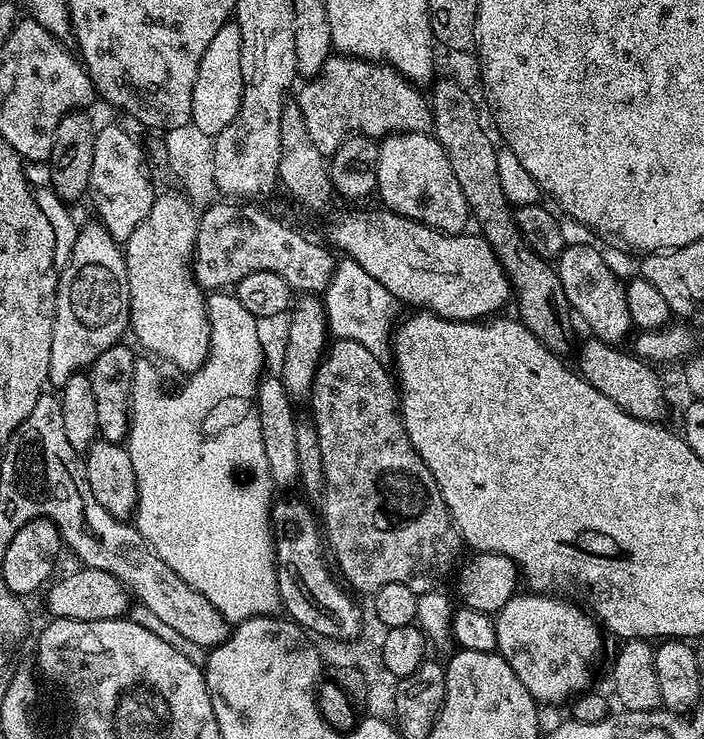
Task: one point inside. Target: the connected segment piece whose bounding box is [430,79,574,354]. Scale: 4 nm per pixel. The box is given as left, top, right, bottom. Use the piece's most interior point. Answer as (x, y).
(544, 309)

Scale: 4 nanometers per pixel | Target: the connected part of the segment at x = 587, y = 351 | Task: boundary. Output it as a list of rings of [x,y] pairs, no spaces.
[[[588,338],[580,348],[580,377],[590,382],[598,394],[606,394],[614,406],[626,410],[626,414],[639,420],[659,421],[664,412],[664,392],[660,389],[660,376],[655,372],[657,369],[631,351],[624,350],[623,347]]]

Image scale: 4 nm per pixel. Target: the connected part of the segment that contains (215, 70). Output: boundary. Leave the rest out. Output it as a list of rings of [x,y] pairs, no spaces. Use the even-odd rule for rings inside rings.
[[[229,22],[214,34],[202,62],[198,62],[198,78],[194,78],[194,98],[192,99],[192,123],[203,134],[216,137],[234,122],[242,102],[242,30],[235,22]]]

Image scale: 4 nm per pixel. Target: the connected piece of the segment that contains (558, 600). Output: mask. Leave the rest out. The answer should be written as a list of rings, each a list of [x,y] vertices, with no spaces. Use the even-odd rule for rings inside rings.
[[[524,590],[521,596],[509,595],[494,616],[498,634],[496,651],[510,666],[510,670],[518,674],[518,682],[522,682],[522,686],[526,686],[526,690],[530,690],[530,694],[541,705],[560,704],[563,700],[568,702],[577,694],[589,691],[592,663],[600,656],[601,625],[579,603],[571,604],[568,600],[571,599],[556,594]]]

